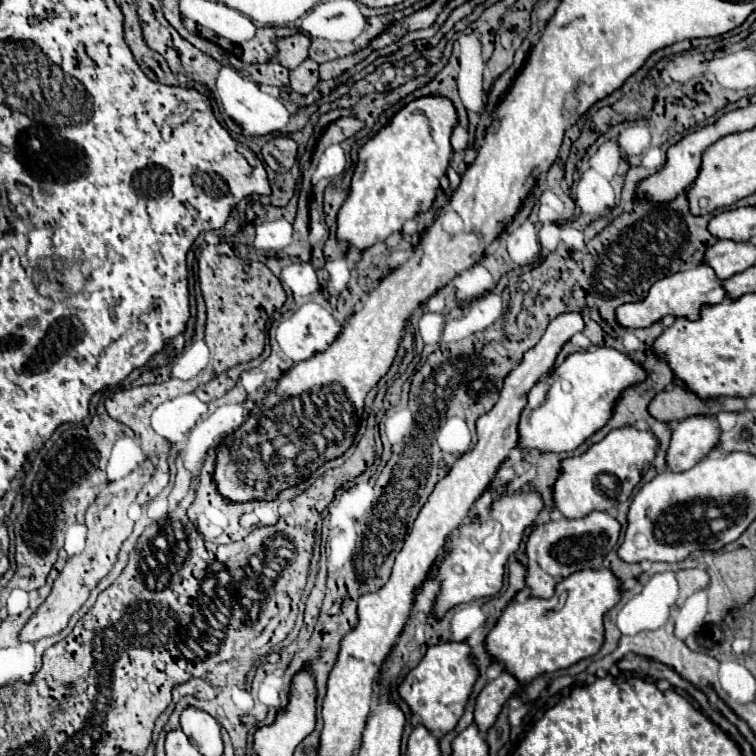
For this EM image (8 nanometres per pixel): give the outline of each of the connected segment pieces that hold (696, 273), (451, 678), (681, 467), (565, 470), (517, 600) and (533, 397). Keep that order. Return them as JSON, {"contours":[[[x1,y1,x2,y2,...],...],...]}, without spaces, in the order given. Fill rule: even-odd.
{"contours":[[[700,263,694,269,680,271,676,275,670,275,670,277,664,277,664,279,656,281,644,301,620,305,616,309,616,317,618,317,620,325,634,327,634,329,638,329,638,327,650,327,652,323,664,319,666,315,676,315,676,317,686,317,686,319,698,319,702,305,722,303,726,297,728,297,728,293,724,291,722,281,716,277,716,273,712,271,712,267,708,267,706,263]],[[446,641,426,651,424,659,408,673,404,683,398,687,398,693,408,703,412,713,418,715,422,723,434,735,440,737,456,727,458,719,464,713,464,707,468,703,476,679,478,679,478,665,474,663,470,645,466,641,460,643]],[[692,415,674,425,666,463,674,471,686,471,700,463,720,441,716,415]],[[620,427,620,429,610,431,600,443,592,445,584,455,562,461,562,473,554,485,556,507,564,513,564,517,574,519,574,517,584,517,590,511,610,511,614,505,624,503,630,497,632,489,640,483,642,471,646,471,650,461,654,461,658,445,660,445,660,441,650,431,640,431,636,427]],[[610,569,576,571,560,581,550,599,531,595,524,587,503,610,498,623,486,637,488,653,506,663,520,683,528,683,542,673,568,669,570,665,592,657,604,643,604,615,620,601,622,587]],[[600,345,594,351,572,353,530,389,520,417,520,447,540,453,574,451,608,423,624,389,642,383,648,375,638,361,612,347]]]}

